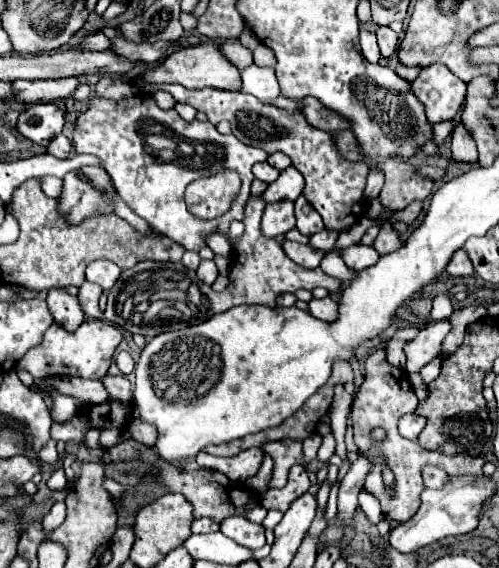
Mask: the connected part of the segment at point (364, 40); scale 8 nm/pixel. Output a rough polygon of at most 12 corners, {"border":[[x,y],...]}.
{"border":[[359,32],[361,52],[369,62],[381,58],[375,34]]}

